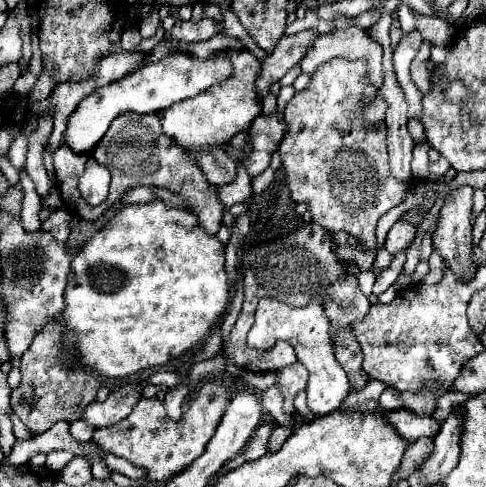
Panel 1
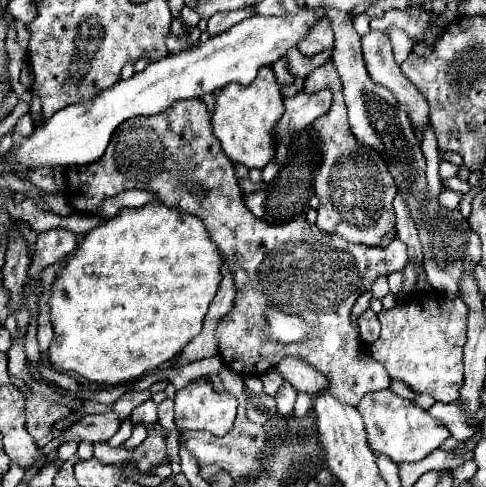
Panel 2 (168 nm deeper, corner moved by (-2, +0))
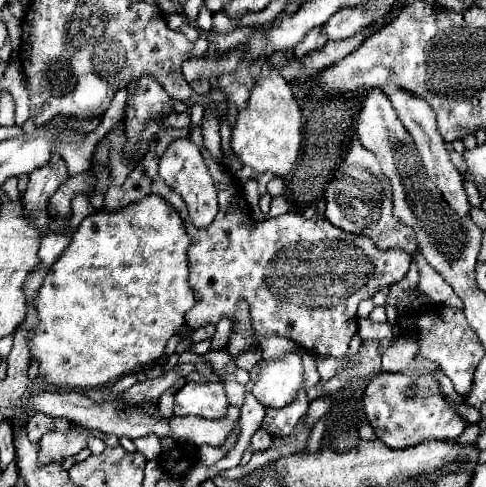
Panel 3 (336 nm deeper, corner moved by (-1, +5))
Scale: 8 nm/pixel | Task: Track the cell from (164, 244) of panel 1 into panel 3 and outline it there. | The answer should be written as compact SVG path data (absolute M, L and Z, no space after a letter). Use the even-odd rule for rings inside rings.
M146 196L120 210L98 210L82 220L70 246L50 268L36 298L38 326L30 332L32 356L40 362L40 376L50 384L96 388L113 384L134 368L150 364L164 354L166 342L184 326L186 312L196 304L188 282L186 250L190 236L178 212L162 196Z

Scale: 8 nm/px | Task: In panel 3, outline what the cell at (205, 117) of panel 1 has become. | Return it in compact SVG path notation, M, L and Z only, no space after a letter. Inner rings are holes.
M264 64L260 76L254 82L246 106L238 108L230 140L234 154L246 166L254 168L260 174L270 170L276 176L286 176L300 154L300 142L302 142L300 128L302 128L300 108L294 100L290 84L280 76L278 70Z

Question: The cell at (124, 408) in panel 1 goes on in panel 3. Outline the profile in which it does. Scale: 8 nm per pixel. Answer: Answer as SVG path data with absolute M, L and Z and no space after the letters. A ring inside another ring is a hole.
M72 424L68 430L50 430L40 440L40 458L42 462L62 462L68 456L78 454L88 446L90 430Z

